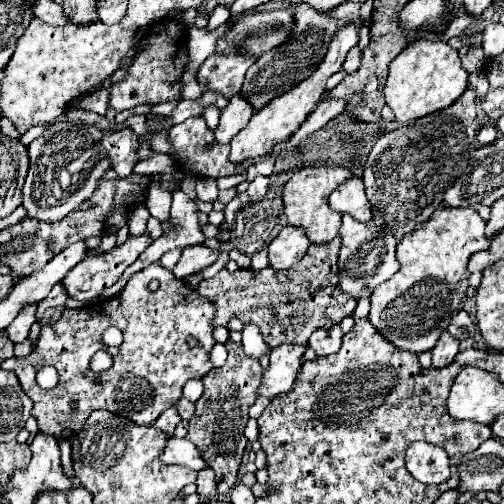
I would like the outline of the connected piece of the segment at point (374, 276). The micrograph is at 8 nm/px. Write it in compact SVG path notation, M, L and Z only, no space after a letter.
M342 216L342 248L338 256L338 278L340 278L340 290L354 298L360 300L360 294L364 290L374 290L378 284L386 282L392 274L398 270L398 260L396 260L396 238L390 232L382 232L374 222L358 222L352 216Z

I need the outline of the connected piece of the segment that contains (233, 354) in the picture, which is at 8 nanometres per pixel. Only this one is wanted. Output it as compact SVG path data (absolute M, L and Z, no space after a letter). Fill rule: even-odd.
M228 342L226 350L228 350L226 364L220 368L212 368L202 378L204 394L196 402L196 412L190 418L188 434L186 434L186 440L194 442L194 446L202 452L208 468L214 470L220 494L228 494L236 484L238 466L242 462L244 448L248 446L248 438L244 436L244 426L248 422L248 408L256 400L256 390L258 390L260 380L262 380L260 362L256 358L246 356L242 352L240 344ZM216 450L220 450L220 452L214 454Z

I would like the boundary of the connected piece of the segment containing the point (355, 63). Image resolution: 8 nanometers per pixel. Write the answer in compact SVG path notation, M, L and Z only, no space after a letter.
M354 46L354 48L348 52L348 56L346 56L344 72L346 72L346 74L352 74L352 72L358 70L358 66L360 66L360 52L358 52L358 48Z

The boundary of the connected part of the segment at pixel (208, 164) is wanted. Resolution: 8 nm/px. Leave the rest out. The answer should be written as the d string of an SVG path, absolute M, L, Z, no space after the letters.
M190 118L182 124L176 124L168 132L168 142L172 146L172 158L178 164L178 170L196 176L196 178L220 178L230 174L242 174L244 162L230 162L230 144L218 144L214 132L206 126L204 118Z

